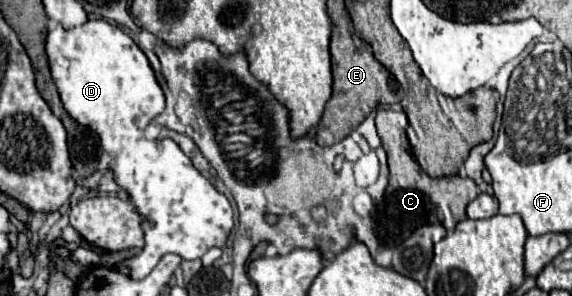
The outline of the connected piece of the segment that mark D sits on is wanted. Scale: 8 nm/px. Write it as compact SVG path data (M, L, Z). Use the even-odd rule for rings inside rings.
M89 19L75 29L61 25L49 29L47 57L67 113L101 137L103 149L111 155L115 181L131 195L137 211L155 223L155 227L143 223L147 245L145 251L127 261L131 277L147 277L165 253L201 259L211 247L223 249L233 229L229 199L193 167L191 159L173 140L168 138L168 144L157 150L157 143L143 137L145 127L163 113L165 97L137 43L105 19Z

